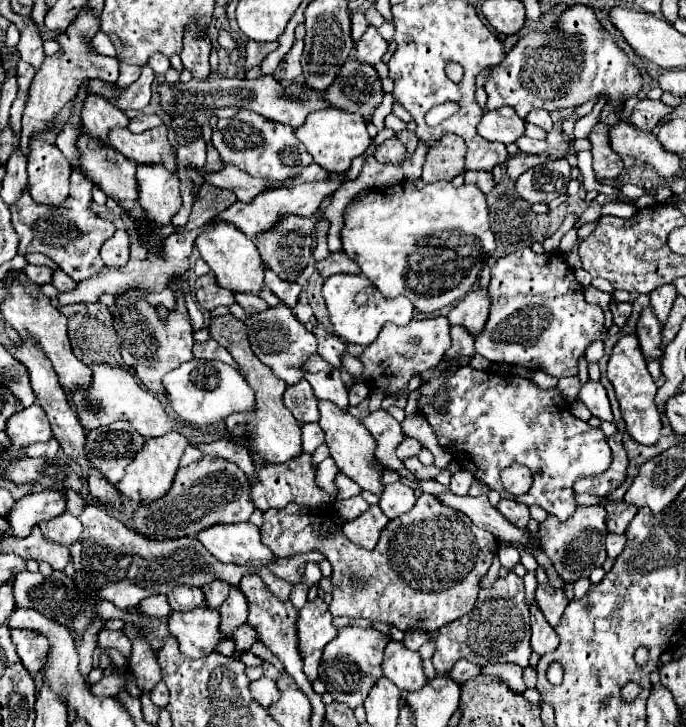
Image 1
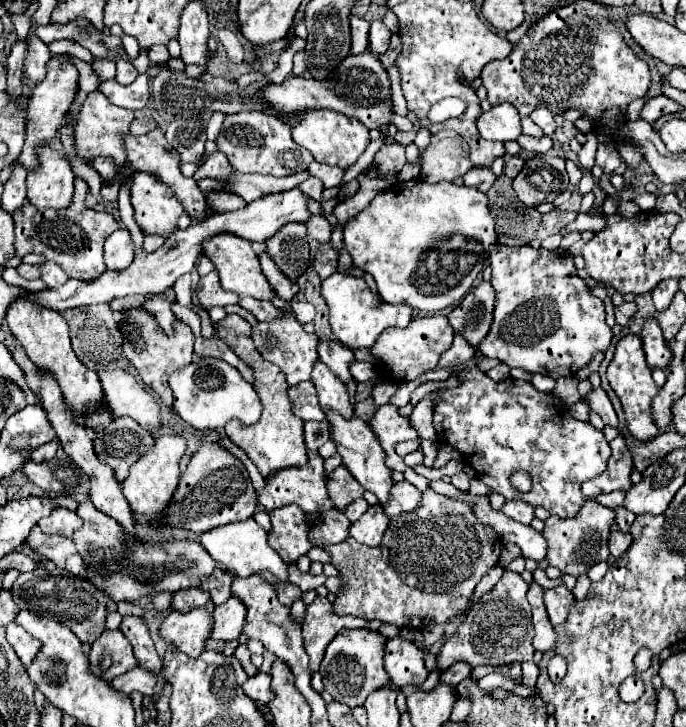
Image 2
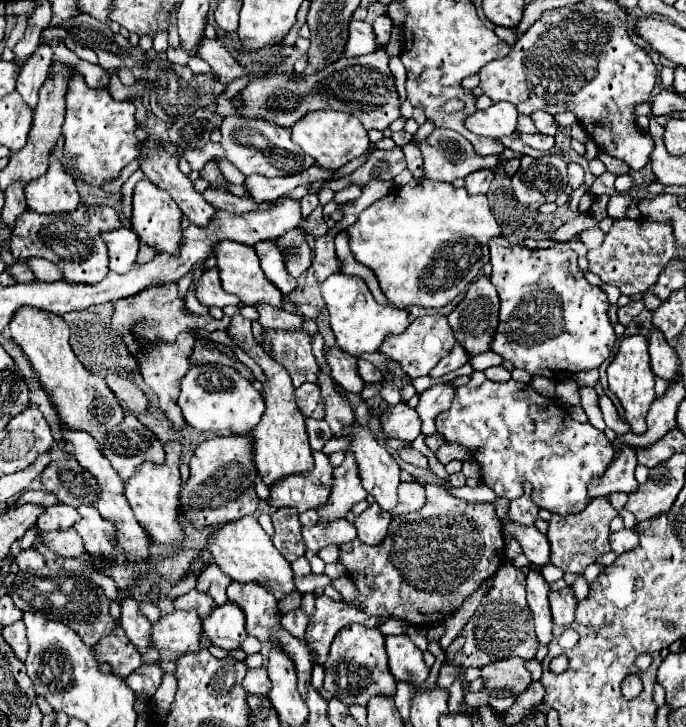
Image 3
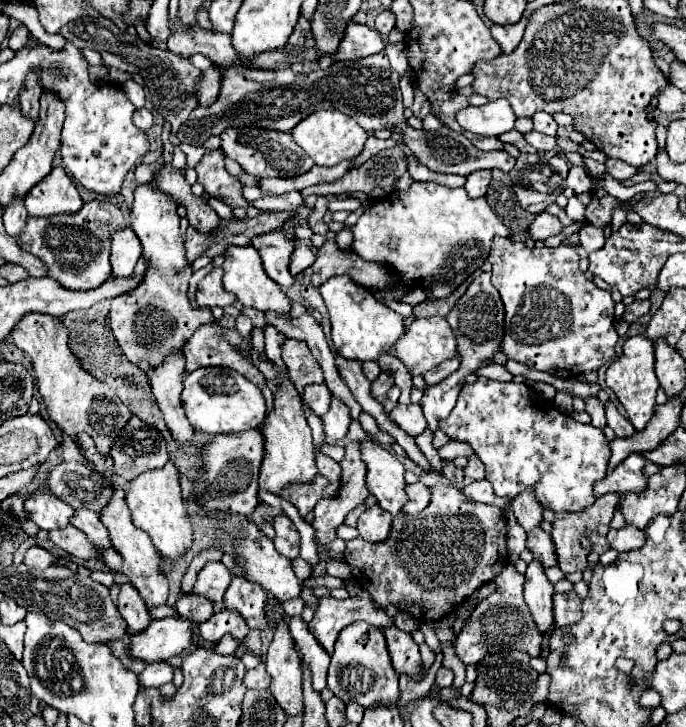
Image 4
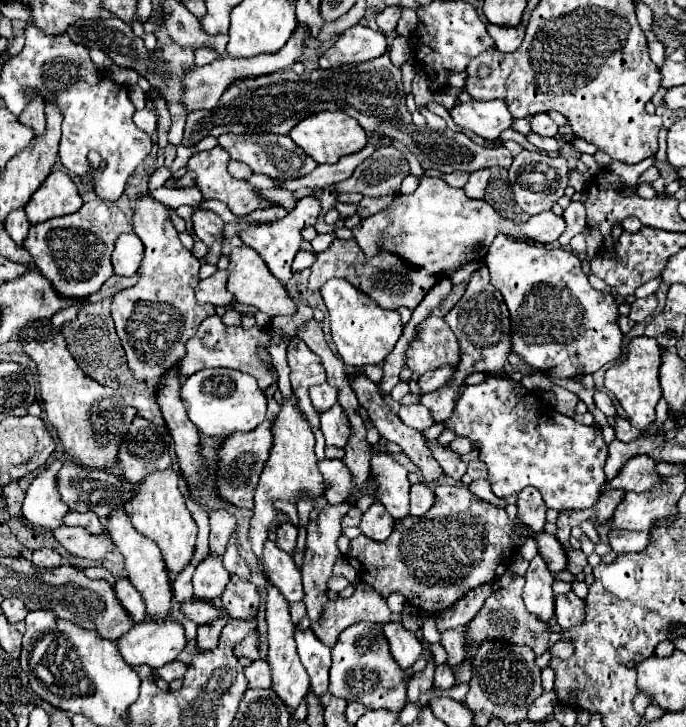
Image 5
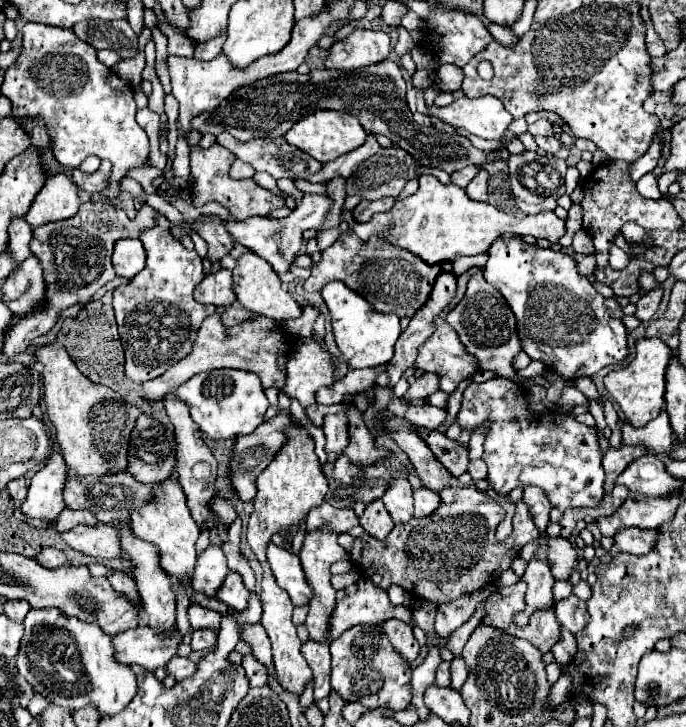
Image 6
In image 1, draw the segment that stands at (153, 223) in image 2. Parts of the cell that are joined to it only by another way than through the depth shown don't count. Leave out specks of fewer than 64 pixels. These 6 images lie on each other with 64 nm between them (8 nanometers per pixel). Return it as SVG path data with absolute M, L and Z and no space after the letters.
M140 164L136 178L140 188L138 202L146 210L146 218L156 226L168 224L182 206L178 166L176 172L168 172L168 168L160 168L160 164Z

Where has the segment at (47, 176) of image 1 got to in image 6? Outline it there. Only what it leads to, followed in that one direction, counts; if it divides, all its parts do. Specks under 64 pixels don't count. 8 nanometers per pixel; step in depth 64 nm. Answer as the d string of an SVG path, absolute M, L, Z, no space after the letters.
M56 172L56 176L48 176L44 188L36 194L32 208L24 218L32 228L36 228L74 216L78 212L78 206L78 186L64 172Z

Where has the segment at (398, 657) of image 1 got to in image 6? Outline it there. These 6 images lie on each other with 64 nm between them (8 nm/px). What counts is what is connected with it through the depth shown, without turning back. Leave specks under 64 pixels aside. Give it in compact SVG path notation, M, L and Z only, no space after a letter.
M386 620L382 624L386 636L390 638L392 646L396 648L396 652L400 652L400 656L406 660L406 662L414 662L420 654L420 644L416 642L414 634L412 634L412 628L406 624L406 622L400 622L400 620Z

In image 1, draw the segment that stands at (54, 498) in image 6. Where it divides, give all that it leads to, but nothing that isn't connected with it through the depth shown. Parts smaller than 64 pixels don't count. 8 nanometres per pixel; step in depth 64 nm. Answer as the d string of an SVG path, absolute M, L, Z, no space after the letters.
M64 512L62 516L40 524L40 530L48 542L72 546L78 540L78 536L82 534L82 524L76 516L72 516L70 512Z

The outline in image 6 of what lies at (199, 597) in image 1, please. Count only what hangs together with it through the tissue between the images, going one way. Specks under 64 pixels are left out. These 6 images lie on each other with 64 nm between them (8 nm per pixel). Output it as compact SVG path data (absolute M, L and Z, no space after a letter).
M190 604L190 608L188 608L188 620L190 620L190 626L194 630L198 630L198 628L216 628L218 630L222 616L220 616L220 612L210 610L206 606Z

